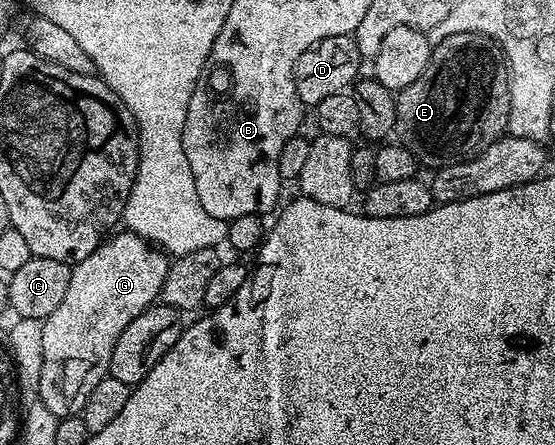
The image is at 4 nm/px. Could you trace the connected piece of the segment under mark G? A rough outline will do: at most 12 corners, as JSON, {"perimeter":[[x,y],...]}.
{"perimeter":[[129,231],[71,268],[42,322],[40,399],[81,414],[172,261]]}

